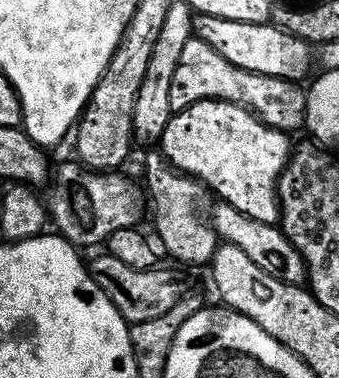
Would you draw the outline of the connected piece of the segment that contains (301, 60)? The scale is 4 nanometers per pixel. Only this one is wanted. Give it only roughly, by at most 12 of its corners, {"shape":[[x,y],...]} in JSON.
{"shape":[[199,16],[193,32],[253,74],[308,79],[312,45],[274,22]]}

